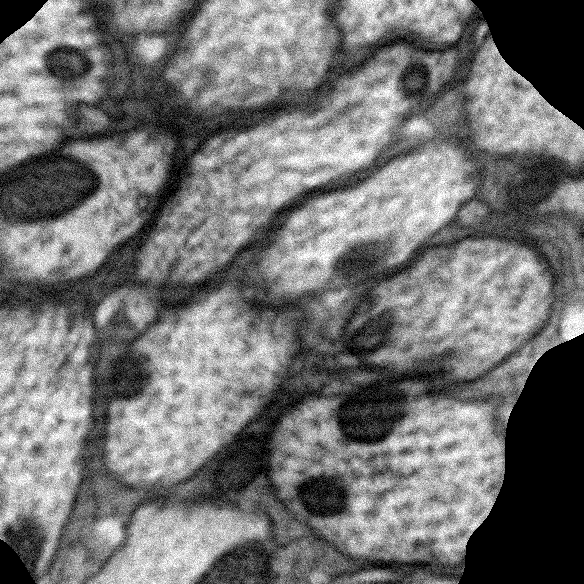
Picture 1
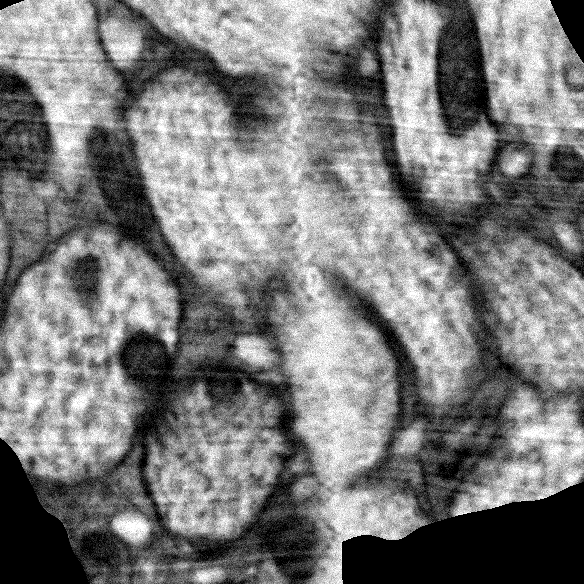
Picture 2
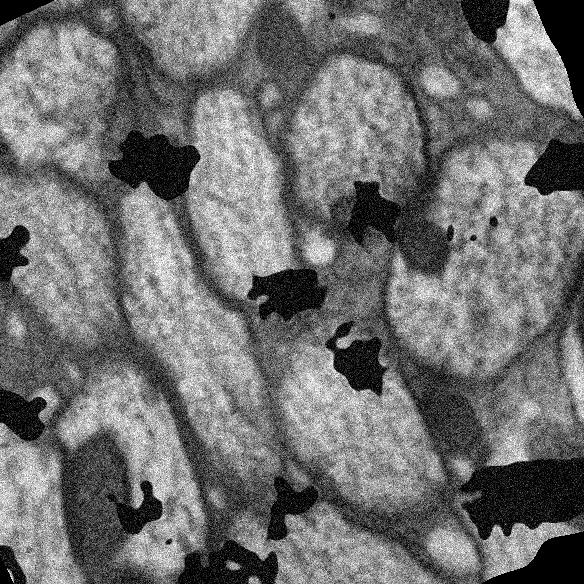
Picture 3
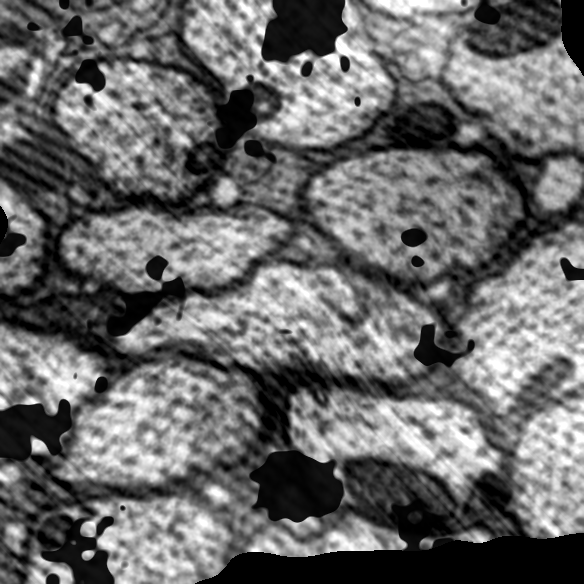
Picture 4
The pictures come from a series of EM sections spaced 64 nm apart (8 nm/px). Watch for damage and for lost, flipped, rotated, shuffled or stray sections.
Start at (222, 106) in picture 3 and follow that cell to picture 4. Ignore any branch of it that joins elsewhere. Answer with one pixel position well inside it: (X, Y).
(208, 248)

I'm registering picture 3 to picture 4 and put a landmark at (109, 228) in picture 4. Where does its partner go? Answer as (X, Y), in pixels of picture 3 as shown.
(247, 140)

